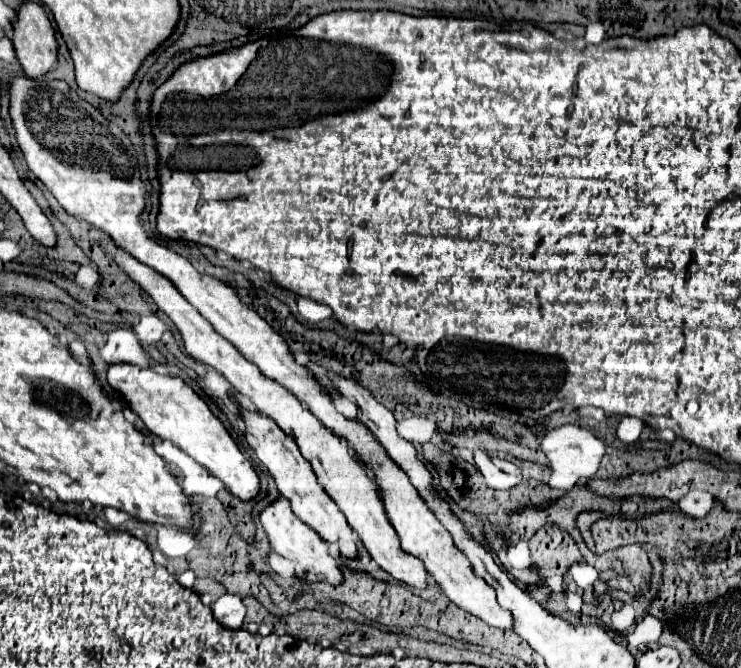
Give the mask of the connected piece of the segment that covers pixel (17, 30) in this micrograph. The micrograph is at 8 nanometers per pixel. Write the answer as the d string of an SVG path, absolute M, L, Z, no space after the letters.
M26 2L18 10L18 22L12 24L12 44L16 48L16 56L22 64L22 70L26 72L28 78L42 78L50 70L56 68L58 64L58 42L56 42L56 32L52 28L52 22L48 14L44 12L42 6L34 2Z

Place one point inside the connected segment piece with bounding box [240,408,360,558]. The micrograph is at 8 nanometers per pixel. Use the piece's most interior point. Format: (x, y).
(290, 470)

